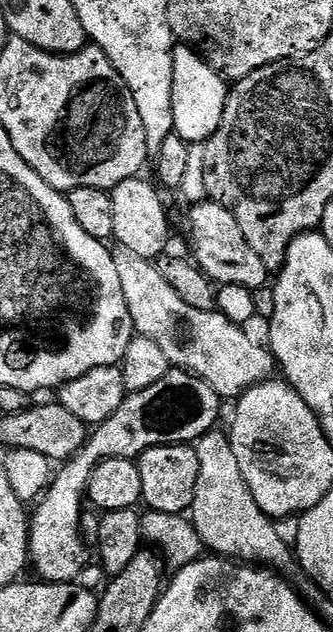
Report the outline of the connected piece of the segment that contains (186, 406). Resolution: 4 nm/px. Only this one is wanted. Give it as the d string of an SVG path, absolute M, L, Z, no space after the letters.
M171 368L156 384L131 393L108 420L104 420L89 435L76 457L53 475L44 497L33 507L30 518L30 558L32 570L43 582L73 583L86 566L86 542L82 539L82 502L87 501L94 469L103 458L133 458L137 460L148 448L188 446L197 443L219 425L218 413L223 399L202 378L189 370Z

